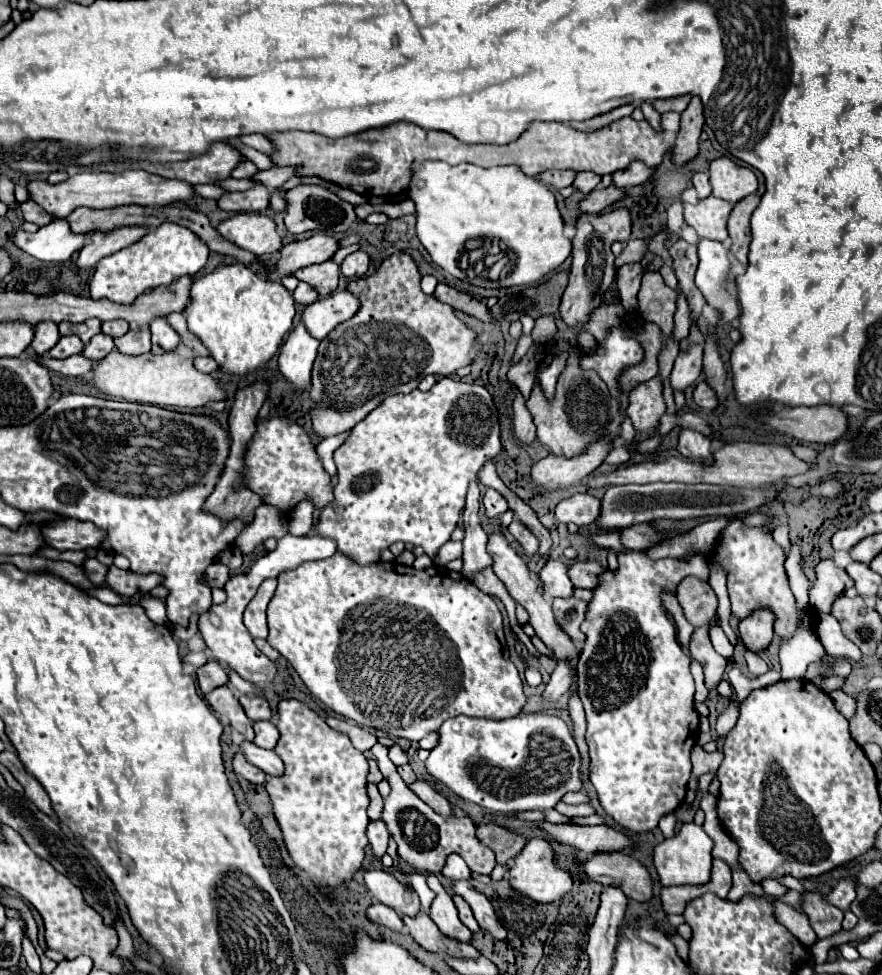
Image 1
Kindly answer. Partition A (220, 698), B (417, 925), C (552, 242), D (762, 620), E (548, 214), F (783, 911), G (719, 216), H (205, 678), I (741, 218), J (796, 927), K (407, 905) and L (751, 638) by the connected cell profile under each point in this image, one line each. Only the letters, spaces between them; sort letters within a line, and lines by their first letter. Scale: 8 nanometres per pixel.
A
B
C E
D L
F J
G
H
I
K

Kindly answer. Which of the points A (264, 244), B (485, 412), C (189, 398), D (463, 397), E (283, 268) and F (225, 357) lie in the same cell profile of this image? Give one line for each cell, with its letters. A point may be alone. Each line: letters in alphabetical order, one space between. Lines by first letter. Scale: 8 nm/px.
A
B D
C
E
F

